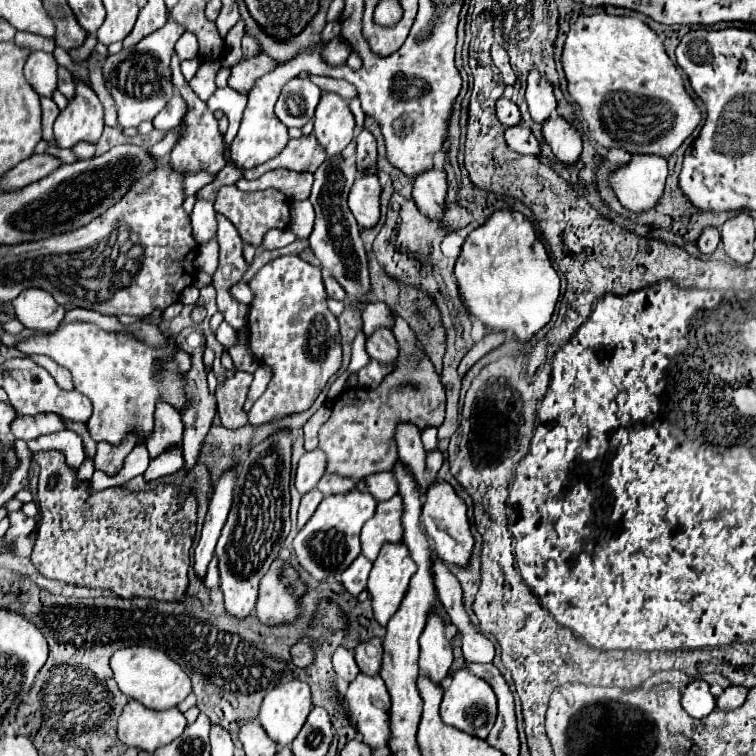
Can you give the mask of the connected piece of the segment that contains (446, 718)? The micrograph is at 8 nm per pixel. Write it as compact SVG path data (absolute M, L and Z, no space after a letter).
M457 670L451 674L449 688L445 690L443 702L441 702L441 718L445 724L451 724L471 736L477 738L487 738L489 730L495 724L497 718L497 698L493 688L479 676L467 672L467 670Z

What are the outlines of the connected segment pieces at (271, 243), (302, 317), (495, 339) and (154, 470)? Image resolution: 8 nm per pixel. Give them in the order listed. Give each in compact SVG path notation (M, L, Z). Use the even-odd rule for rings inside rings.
M285 228L285 230L273 230L265 236L265 242L263 242L263 248L265 250L275 250L275 248L283 248L283 246L289 246L291 242L295 242L297 236Z
M289 254L265 264L257 272L257 276L249 282L249 286L255 292L255 300L249 306L249 324L247 324L251 350L259 358L259 362L269 366L273 372L267 390L249 410L249 424L261 426L291 414L301 414L313 406L315 398L327 386L329 378L341 368L341 336L339 336L339 322L335 314L327 308L327 292L321 280L321 268L311 266L299 256Z
M489 332L489 334L485 334L465 356L463 356L463 360L461 360L461 364L459 364L459 376L465 376L465 372L481 358L481 356L485 356L487 352L491 352L493 348L497 348L497 346L501 346L503 344L503 340L505 340L505 332Z
M175 448L175 452L167 452L167 456L159 456L159 458L151 460L151 464L149 464L149 468L143 476L145 476L147 482L151 482L151 480L157 480L161 476L175 474L181 466L183 466L181 448Z

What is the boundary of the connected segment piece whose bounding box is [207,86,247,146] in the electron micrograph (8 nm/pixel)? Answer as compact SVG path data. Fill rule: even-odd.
M229 86L217 90L217 92L209 98L209 102L207 102L207 106L209 106L211 110L221 110L221 112L227 116L227 120L229 120L229 130L225 132L225 138L223 138L223 142L225 142L227 146L231 146L231 142L233 142L237 130L239 130L241 114L243 114L243 110L245 110L245 104L247 104L247 96L235 92L235 90L229 88Z

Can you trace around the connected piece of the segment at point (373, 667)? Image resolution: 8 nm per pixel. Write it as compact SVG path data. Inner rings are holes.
M371 638L367 642L361 642L355 648L355 660L361 672L367 672L369 676L379 674L379 664L383 660L383 644L379 638Z

